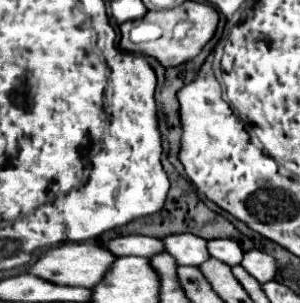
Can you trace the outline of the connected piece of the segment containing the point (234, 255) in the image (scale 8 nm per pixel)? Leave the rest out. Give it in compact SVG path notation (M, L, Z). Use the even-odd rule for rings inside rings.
M230 238L210 240L208 242L208 252L210 252L212 258L218 258L218 260L222 260L228 266L240 264L242 256L244 256L244 250L240 248L240 244L236 240L230 240Z

